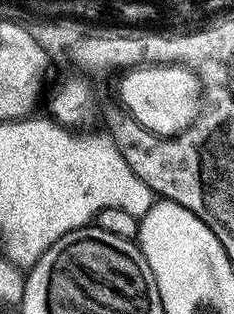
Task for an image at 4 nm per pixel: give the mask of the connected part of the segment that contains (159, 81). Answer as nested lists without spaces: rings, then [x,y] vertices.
[[[135,66],[123,73],[118,82],[118,98],[131,118],[146,130],[173,138],[184,133],[198,119],[204,101],[202,83],[187,66]]]

